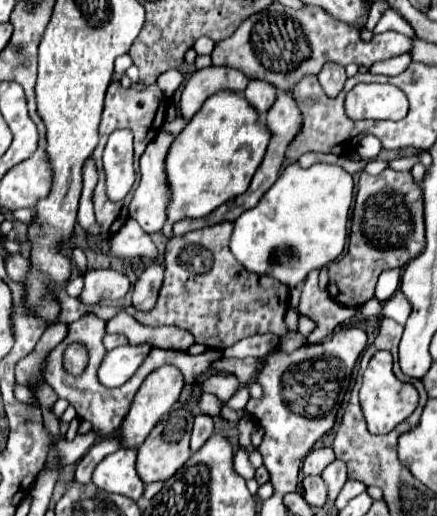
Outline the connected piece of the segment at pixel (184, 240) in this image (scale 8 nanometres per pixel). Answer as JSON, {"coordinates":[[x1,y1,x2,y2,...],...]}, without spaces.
{"coordinates":[[220,222,186,232,182,236,172,236,168,240,166,274,154,310,138,312,132,306,114,308,100,304,82,306,76,298,70,298,62,290,62,294,58,294,58,298,62,298,62,314,58,314,58,322,76,322,88,310,102,320,110,320,116,312,126,310,138,322,148,326,184,328,196,338,198,344,206,344,214,350,224,350,234,342,254,334,286,334,288,328,284,324,284,314,288,310,288,288,270,276,252,274,236,262,228,248,232,226,232,222]]}

